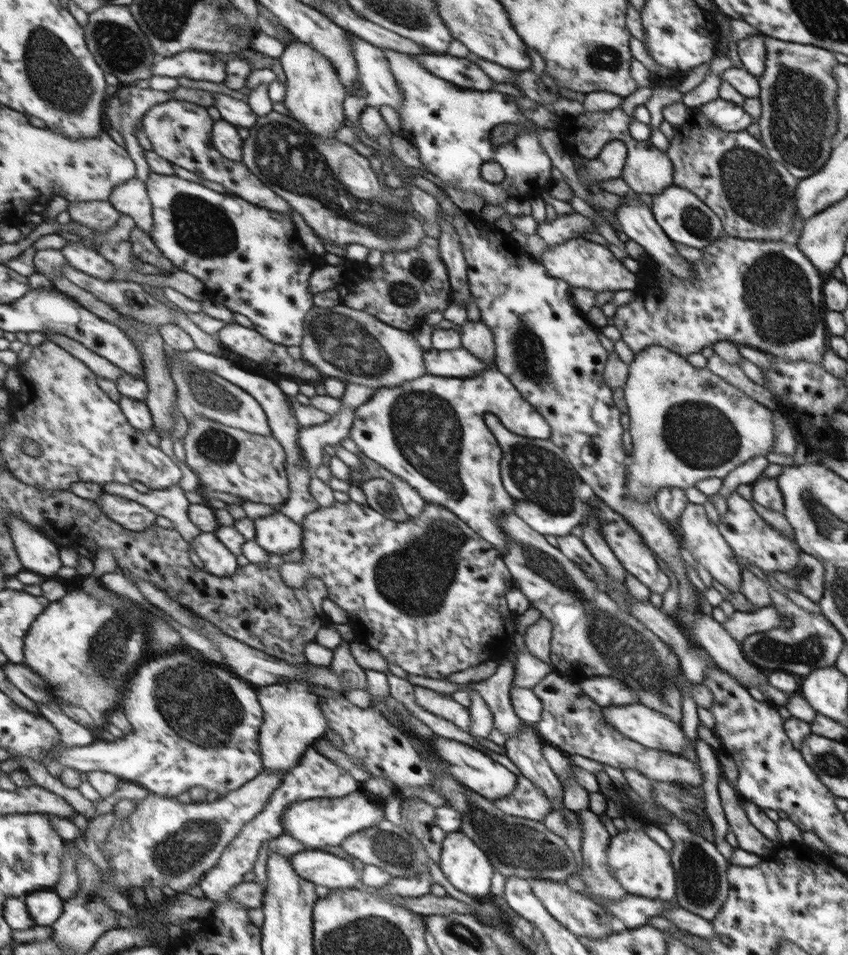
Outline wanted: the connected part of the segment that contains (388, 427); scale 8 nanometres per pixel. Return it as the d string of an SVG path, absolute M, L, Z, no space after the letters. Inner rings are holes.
M490 368L469 377L446 378L427 374L400 386L378 388L370 400L358 407L351 437L368 458L416 487L426 503L444 505L456 513L498 548L504 558L509 537L502 532L499 518L501 512L516 513L516 501L501 480L504 452L486 422L487 415L496 415L510 432L518 436L546 440L552 435L548 421L521 395L509 377Z

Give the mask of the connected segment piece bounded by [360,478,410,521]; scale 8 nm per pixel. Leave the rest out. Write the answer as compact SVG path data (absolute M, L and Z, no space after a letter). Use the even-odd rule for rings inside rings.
M372 478L360 484L367 496L366 504L377 509L390 520L405 521L410 518L404 510L393 484L383 478Z

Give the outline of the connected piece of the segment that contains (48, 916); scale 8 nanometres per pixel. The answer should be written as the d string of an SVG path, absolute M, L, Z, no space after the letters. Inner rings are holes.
M56 888L31 893L25 901L30 907L32 916L37 920L38 926L54 925L65 914L66 900Z

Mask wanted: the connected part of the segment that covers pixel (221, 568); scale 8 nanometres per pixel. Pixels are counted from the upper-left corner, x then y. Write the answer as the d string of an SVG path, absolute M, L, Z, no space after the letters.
M202 533L192 542L192 547L205 564L205 569L220 578L236 576L241 569L238 556L222 542L217 533Z

